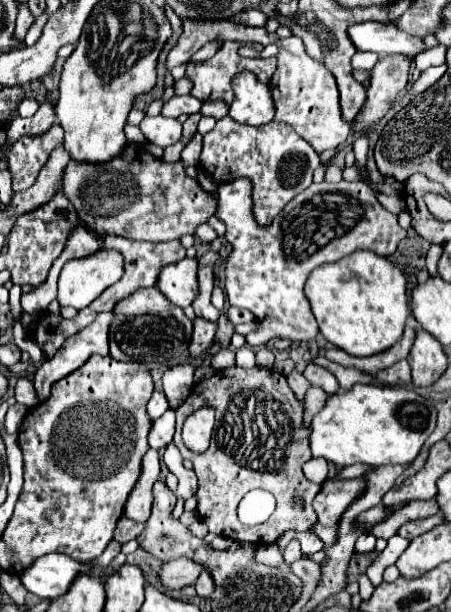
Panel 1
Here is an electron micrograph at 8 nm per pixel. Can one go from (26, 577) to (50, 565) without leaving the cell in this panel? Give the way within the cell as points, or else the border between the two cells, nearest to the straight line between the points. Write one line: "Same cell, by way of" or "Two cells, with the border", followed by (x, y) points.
Same cell, by way of (38, 571)

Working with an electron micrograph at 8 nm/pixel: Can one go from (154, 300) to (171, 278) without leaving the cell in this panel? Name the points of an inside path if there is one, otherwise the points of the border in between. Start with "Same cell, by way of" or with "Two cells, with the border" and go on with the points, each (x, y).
Two cells, with the border (158, 287), (159, 290), (162, 290), (163, 294), (173, 304), (175, 304), (175, 306), (180, 306), (183, 309)

